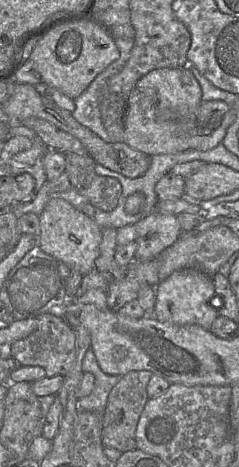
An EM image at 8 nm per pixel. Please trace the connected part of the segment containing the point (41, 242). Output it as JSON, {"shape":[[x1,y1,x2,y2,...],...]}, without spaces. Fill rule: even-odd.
{"shape":[[60,198,50,200,38,217,40,230,37,243,43,252,62,261,70,270,76,270,83,276,95,269,95,259,99,255,102,240,102,228,93,218]]}

